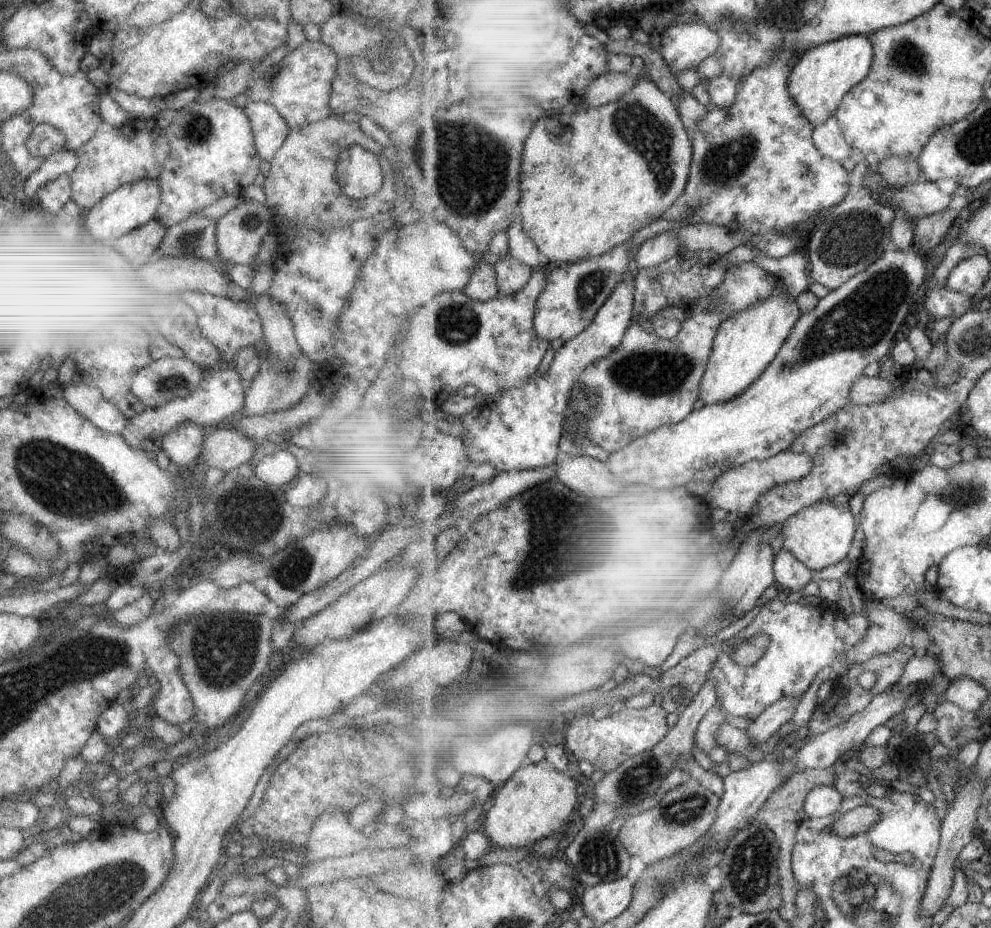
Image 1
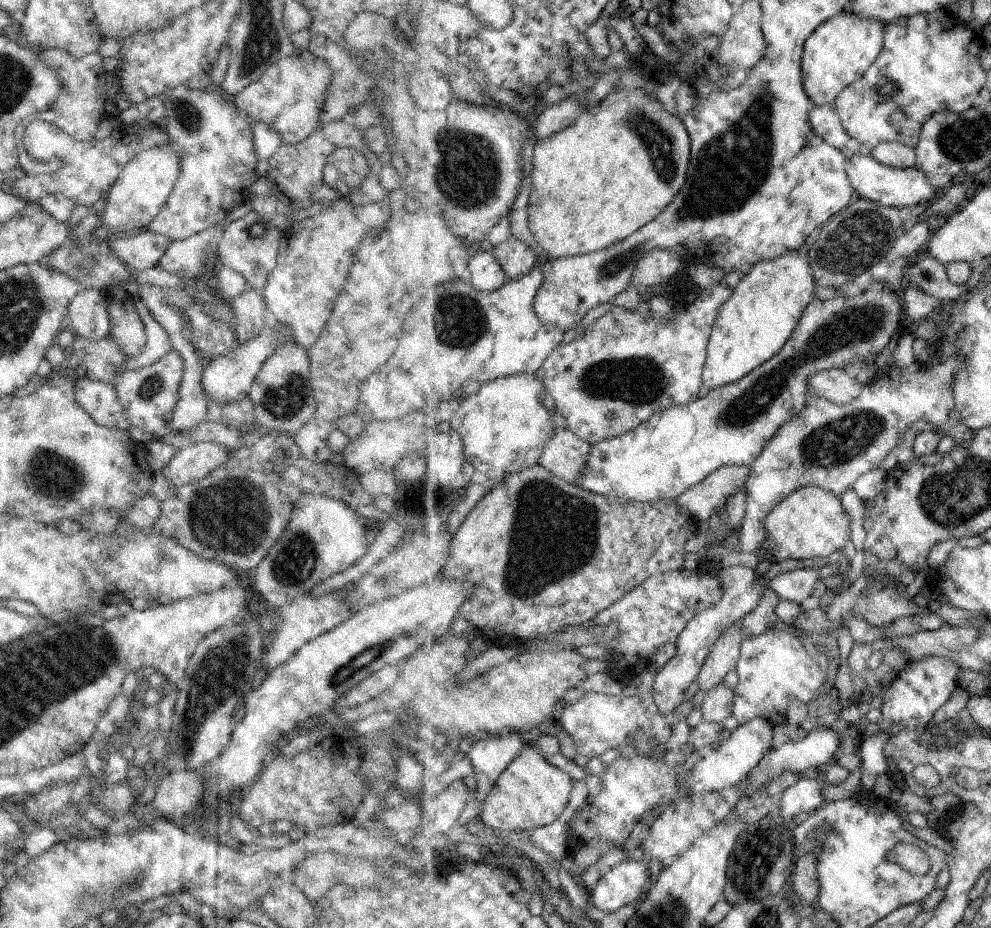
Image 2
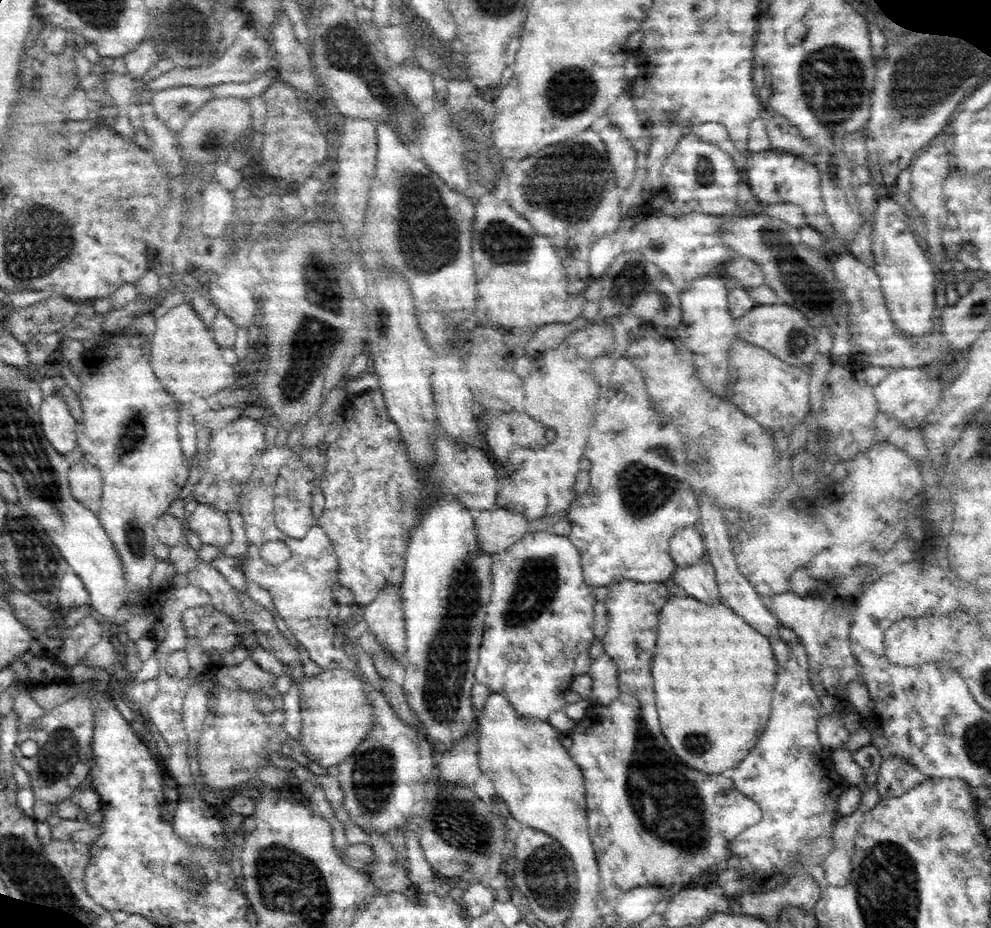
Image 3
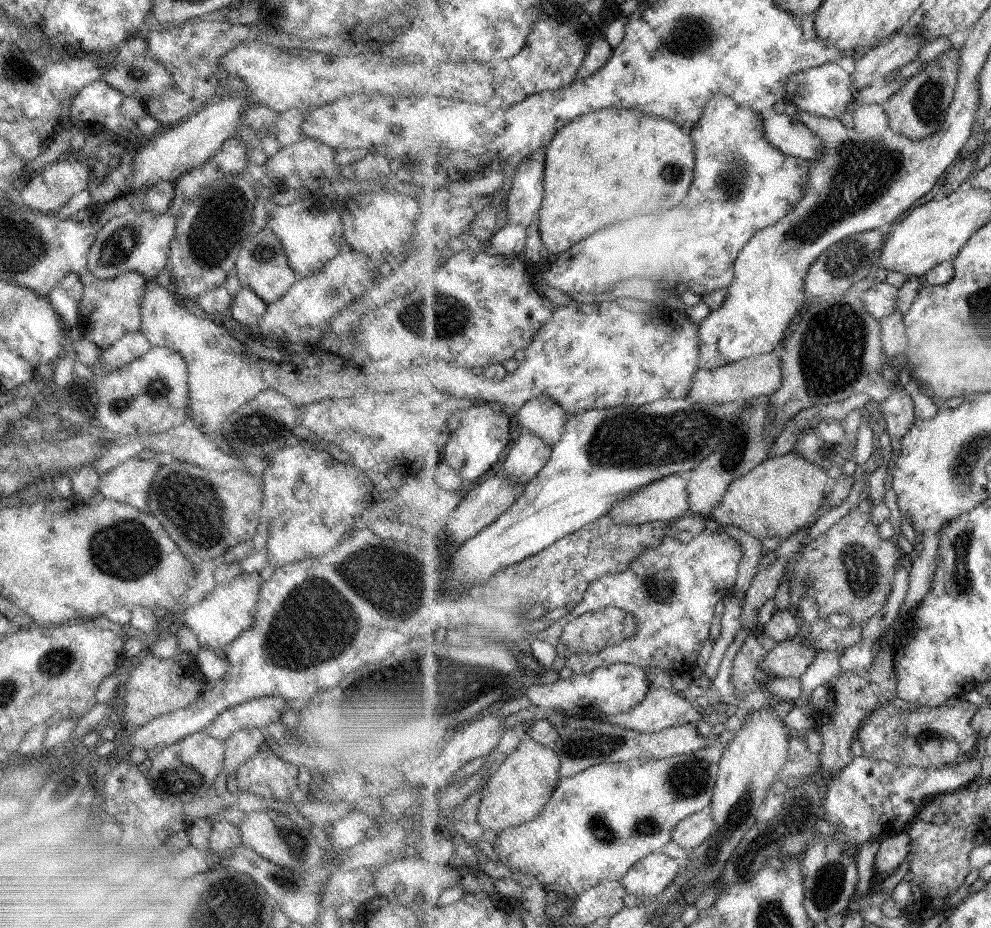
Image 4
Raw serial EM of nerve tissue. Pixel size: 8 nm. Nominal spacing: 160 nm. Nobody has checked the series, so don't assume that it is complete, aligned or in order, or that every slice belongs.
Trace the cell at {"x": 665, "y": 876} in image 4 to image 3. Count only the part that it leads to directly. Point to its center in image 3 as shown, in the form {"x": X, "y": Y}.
{"x": 58, "y": 430}

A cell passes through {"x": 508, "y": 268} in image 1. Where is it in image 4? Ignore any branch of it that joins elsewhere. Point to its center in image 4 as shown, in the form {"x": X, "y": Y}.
{"x": 527, "y": 196}

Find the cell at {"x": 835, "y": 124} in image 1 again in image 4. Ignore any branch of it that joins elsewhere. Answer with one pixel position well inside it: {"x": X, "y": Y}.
{"x": 826, "y": 91}

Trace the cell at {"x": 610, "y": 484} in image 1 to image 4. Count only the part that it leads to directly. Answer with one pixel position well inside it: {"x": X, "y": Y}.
{"x": 547, "y": 418}

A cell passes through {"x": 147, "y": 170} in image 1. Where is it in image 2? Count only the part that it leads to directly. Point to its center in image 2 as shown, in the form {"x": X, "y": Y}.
{"x": 88, "y": 168}

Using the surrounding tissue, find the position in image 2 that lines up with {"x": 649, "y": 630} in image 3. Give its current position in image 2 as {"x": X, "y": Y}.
{"x": 585, "y": 257}

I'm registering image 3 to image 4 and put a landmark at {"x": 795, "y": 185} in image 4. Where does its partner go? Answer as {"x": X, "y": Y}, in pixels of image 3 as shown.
{"x": 630, "y": 851}

